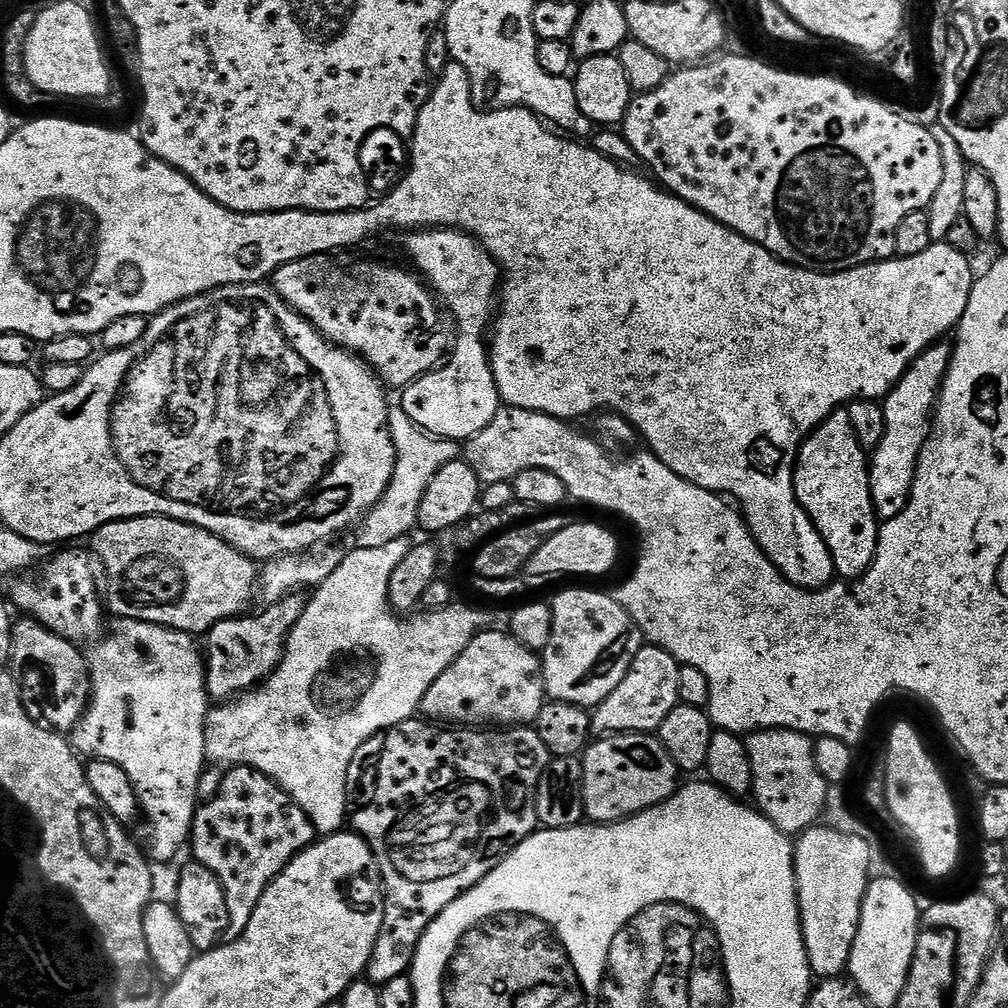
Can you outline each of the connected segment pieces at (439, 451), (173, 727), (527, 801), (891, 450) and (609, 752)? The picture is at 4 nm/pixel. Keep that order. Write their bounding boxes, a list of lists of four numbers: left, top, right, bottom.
[[354,406,462,548],[70,622,210,865],[350,718,550,986],[868,342,952,521],[582,732,678,824]]

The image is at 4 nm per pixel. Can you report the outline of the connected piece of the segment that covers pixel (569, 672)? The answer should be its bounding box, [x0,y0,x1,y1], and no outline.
[542,588,642,709]

